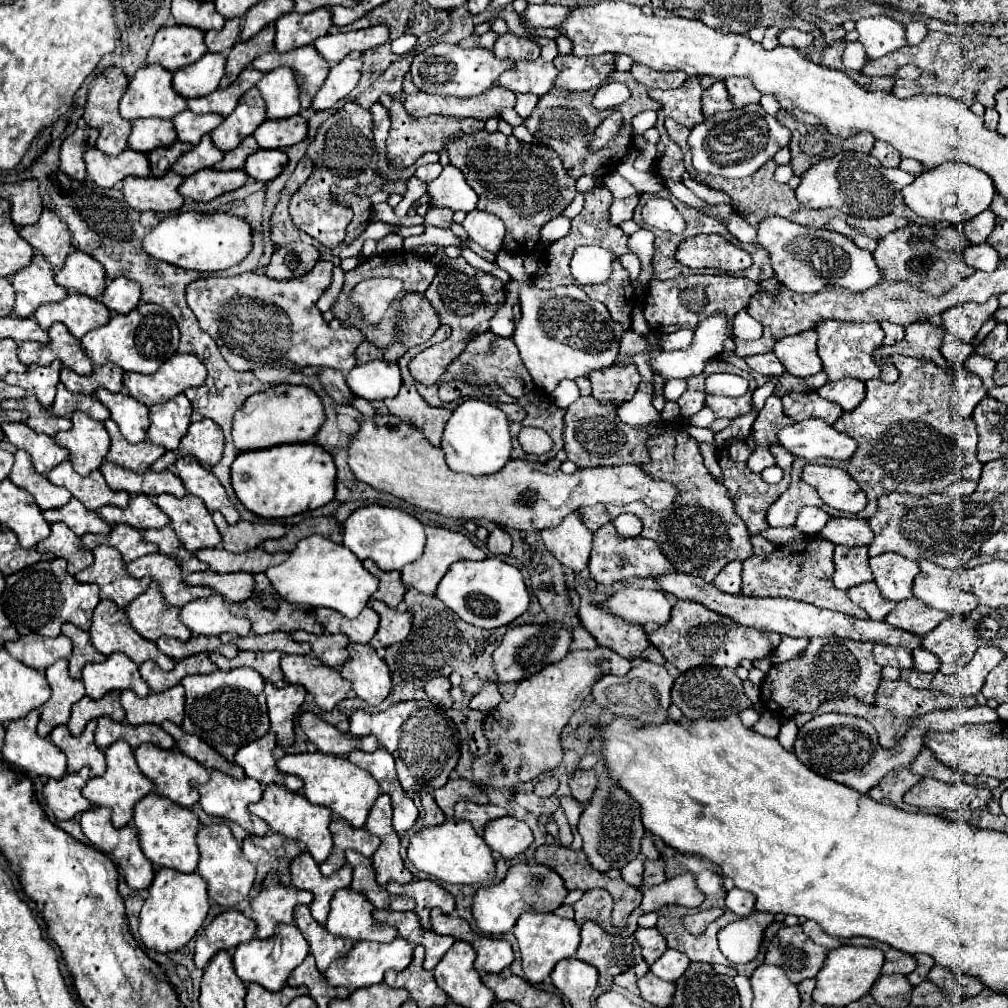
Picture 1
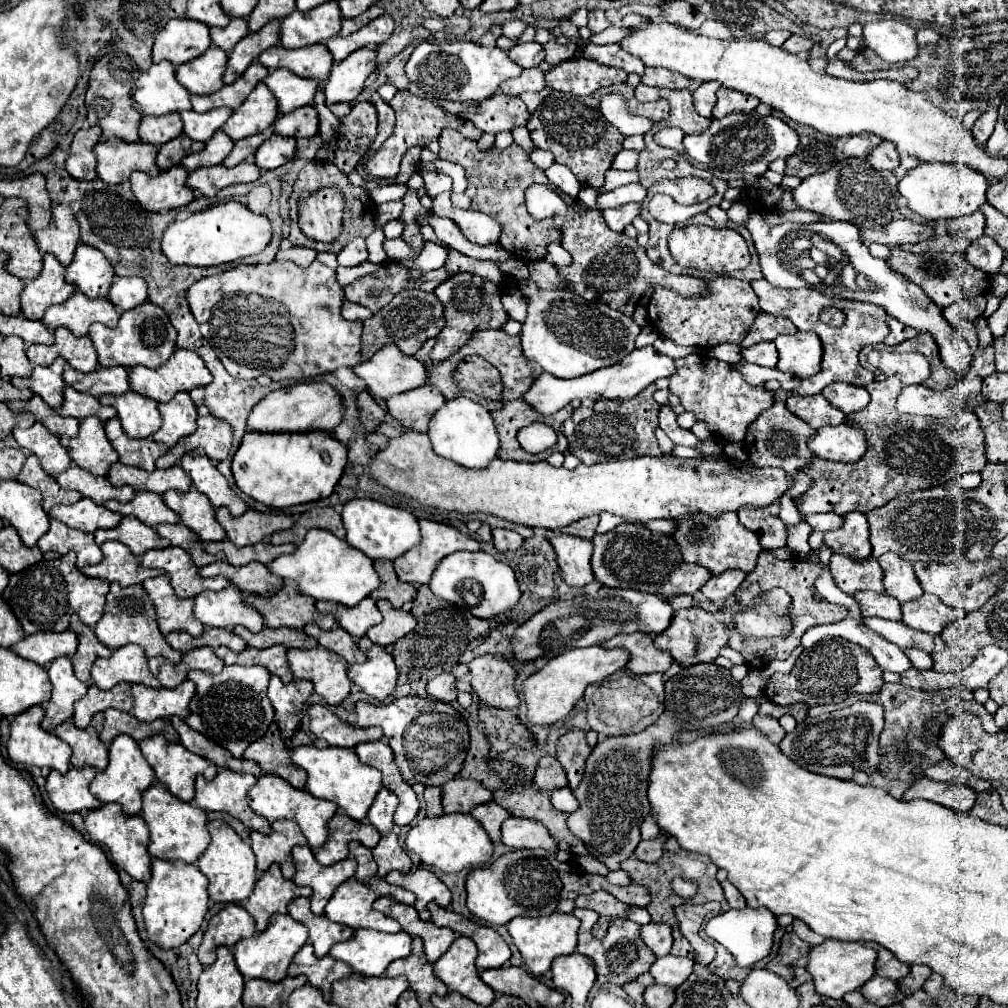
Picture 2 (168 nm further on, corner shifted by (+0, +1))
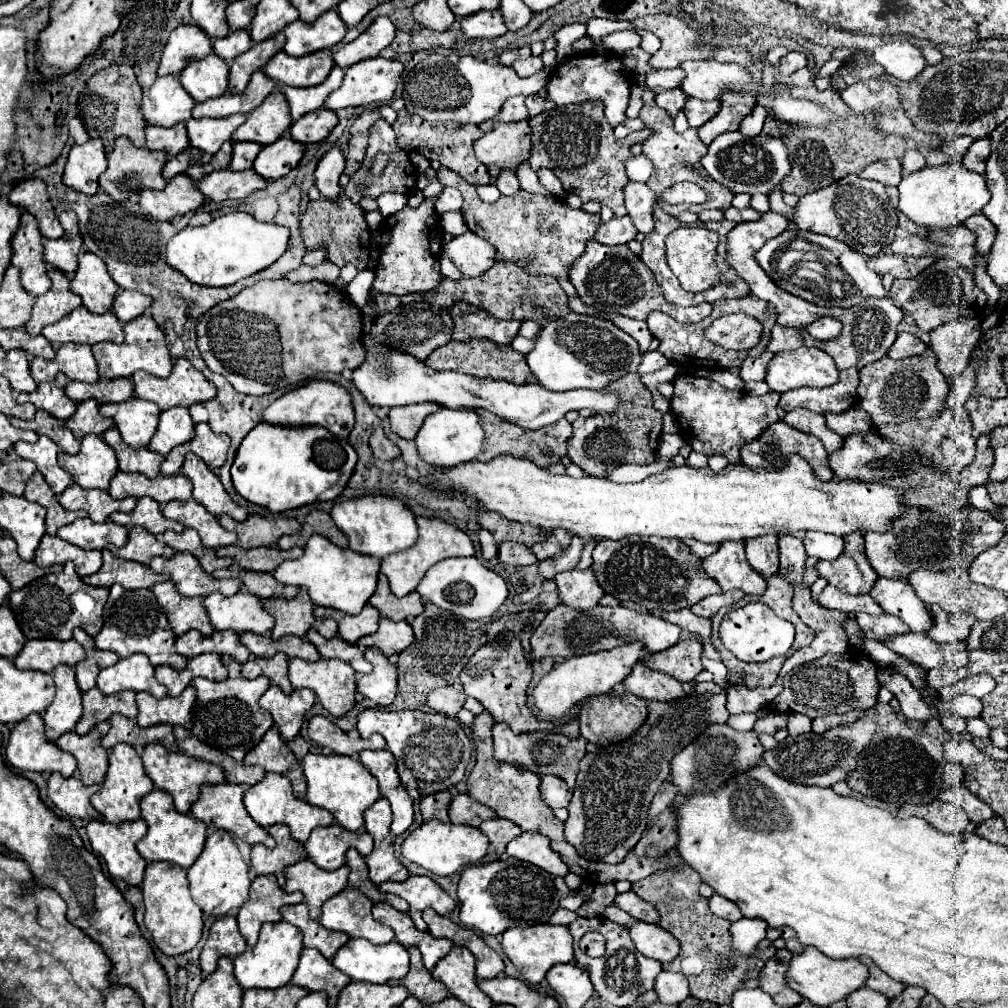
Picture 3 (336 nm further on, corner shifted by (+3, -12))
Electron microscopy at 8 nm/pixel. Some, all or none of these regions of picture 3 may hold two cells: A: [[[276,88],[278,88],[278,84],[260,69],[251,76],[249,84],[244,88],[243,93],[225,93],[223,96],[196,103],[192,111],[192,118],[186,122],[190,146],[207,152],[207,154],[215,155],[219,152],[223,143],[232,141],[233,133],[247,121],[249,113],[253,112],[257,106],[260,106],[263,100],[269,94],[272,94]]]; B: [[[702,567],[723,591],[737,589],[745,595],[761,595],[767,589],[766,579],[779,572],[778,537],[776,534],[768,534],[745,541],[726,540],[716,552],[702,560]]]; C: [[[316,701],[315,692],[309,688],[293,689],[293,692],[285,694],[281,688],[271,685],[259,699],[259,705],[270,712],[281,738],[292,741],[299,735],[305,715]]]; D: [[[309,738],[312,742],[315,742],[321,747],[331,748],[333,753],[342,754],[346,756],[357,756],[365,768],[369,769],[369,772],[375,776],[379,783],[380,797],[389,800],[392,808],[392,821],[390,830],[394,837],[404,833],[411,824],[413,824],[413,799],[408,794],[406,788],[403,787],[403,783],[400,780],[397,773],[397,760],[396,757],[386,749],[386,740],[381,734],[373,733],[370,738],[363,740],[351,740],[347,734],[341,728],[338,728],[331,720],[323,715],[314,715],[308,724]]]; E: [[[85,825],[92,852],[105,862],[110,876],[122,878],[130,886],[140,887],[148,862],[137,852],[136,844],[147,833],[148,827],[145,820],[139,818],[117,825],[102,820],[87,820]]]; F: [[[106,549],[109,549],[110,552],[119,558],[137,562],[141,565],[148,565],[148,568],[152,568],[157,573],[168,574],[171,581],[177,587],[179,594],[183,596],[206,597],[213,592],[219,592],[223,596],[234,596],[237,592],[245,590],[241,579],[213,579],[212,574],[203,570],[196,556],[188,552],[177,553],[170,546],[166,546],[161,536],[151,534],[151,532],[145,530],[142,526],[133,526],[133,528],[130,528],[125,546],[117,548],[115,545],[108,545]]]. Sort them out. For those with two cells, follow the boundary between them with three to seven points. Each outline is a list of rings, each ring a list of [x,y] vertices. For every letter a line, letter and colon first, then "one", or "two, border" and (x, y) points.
A: two, border (247, 115), (240, 113), (220, 118), (192, 117)
B: two, border (744, 541), (743, 547), (746, 562), (765, 579)
C: one
D: two, border (385, 749), (363, 749), (356, 755)
E: one
F: two, border (178, 553), (170, 557), (155, 555), (148, 565)

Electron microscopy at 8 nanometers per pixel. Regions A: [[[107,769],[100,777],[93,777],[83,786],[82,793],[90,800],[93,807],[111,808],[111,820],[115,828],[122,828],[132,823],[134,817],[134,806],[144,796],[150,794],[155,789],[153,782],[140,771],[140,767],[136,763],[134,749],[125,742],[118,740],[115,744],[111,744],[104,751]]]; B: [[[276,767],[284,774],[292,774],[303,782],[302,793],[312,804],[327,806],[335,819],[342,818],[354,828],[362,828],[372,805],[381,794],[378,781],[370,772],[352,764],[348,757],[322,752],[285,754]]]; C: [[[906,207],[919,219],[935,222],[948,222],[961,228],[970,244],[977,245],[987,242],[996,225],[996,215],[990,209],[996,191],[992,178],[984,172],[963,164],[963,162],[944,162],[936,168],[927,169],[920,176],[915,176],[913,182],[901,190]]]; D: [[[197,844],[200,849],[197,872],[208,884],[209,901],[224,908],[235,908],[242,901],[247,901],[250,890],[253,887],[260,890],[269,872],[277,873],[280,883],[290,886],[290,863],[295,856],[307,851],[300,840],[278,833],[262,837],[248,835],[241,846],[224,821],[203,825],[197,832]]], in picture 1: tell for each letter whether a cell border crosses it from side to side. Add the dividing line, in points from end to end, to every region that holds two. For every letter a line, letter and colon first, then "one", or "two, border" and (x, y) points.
A: one
B: one
C: two, border (988, 210), (984, 209), (959, 227)
D: two, border (242, 846), (245, 857), (256, 870), (253, 886)

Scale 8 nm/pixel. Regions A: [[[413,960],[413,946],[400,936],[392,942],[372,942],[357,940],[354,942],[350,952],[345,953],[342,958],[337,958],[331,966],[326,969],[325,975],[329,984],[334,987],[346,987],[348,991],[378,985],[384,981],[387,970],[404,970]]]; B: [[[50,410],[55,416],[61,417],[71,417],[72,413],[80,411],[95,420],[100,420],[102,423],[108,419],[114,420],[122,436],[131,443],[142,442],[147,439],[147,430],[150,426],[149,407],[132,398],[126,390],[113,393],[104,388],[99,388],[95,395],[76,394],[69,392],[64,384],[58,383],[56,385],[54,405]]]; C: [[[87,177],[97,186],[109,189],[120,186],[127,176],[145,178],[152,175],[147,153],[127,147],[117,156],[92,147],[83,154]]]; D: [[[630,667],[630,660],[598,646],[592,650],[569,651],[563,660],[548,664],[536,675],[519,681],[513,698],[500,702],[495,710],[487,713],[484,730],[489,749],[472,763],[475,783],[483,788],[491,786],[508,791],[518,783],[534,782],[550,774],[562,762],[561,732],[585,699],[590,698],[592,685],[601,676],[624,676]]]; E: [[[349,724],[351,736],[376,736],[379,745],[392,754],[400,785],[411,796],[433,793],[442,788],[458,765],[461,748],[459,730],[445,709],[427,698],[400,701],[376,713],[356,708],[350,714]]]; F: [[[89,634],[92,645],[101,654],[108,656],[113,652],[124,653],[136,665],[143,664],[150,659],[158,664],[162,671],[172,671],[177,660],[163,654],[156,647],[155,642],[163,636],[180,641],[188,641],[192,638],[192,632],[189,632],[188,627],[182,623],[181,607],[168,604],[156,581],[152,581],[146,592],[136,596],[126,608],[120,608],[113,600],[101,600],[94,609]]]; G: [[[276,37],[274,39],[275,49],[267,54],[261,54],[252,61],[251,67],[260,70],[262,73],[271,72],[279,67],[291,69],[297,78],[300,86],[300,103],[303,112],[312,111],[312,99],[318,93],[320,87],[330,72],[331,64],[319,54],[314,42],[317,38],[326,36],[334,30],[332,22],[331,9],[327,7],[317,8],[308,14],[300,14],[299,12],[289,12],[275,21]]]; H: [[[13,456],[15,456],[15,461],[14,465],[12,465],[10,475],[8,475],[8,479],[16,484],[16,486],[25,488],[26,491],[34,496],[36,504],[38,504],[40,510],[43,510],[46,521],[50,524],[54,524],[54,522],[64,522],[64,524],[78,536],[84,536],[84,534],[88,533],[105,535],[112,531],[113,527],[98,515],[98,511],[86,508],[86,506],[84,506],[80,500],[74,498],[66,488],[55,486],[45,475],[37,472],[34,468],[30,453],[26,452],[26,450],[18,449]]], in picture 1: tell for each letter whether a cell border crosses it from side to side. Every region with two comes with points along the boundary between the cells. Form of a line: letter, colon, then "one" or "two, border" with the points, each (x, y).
A: one
B: two, border (94, 396), (109, 411), (111, 418)
C: one
D: one
E: one
F: two, border (125, 608), (125, 615), (133, 628), (140, 635), (154, 642)
G: two, border (312, 45), (302, 45), (284, 52), (274, 49)
H: two, border (73, 497), (60, 507), (48, 508), (43, 511)

